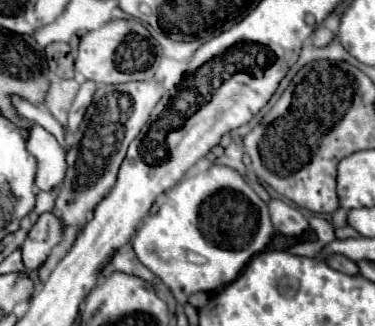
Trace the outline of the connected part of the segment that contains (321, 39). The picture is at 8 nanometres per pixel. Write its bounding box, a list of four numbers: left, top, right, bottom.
[313,27,333,47]

